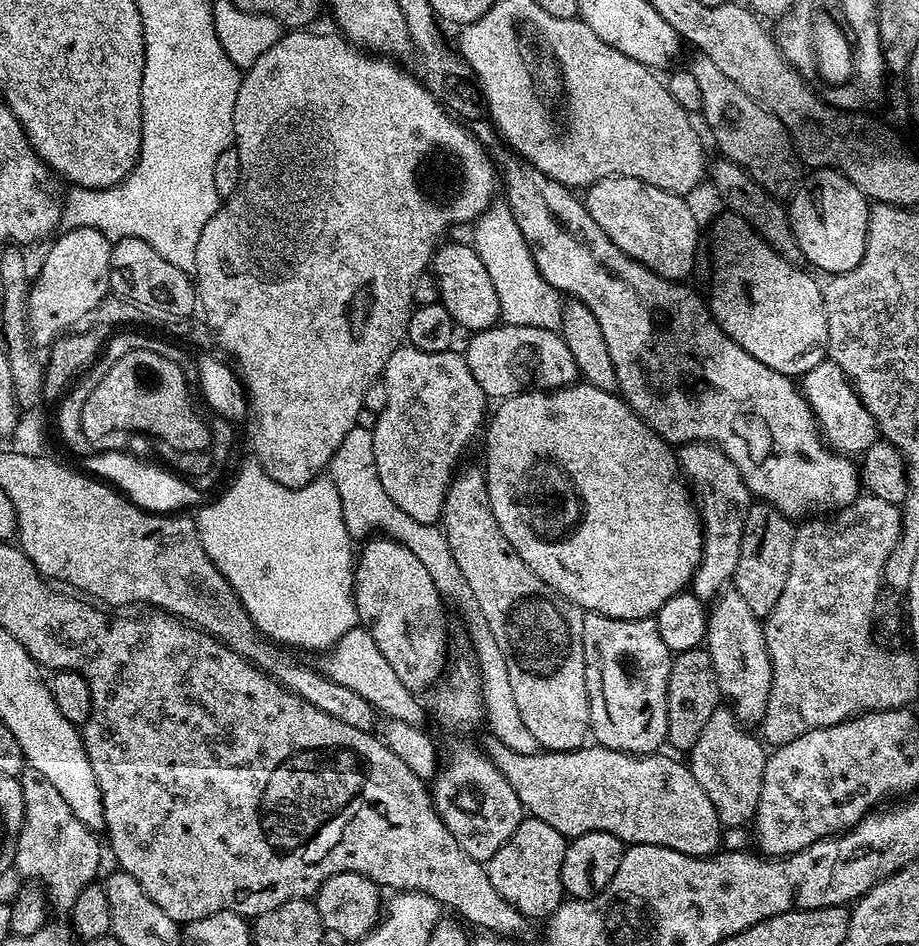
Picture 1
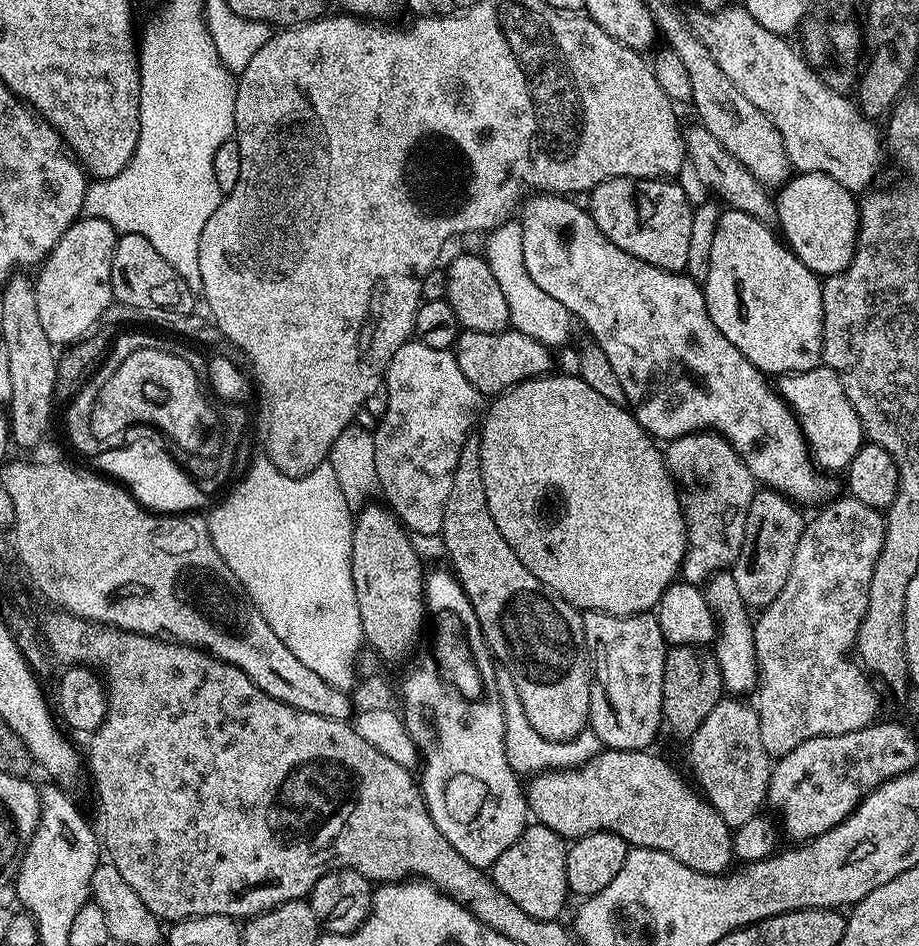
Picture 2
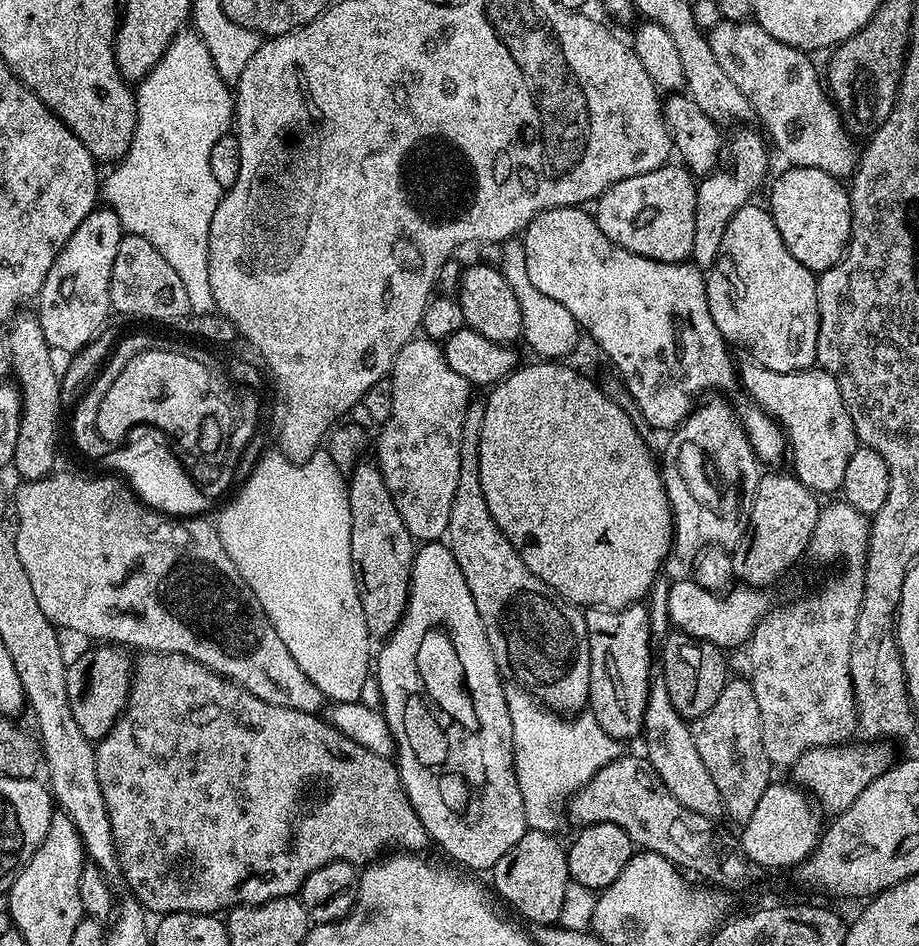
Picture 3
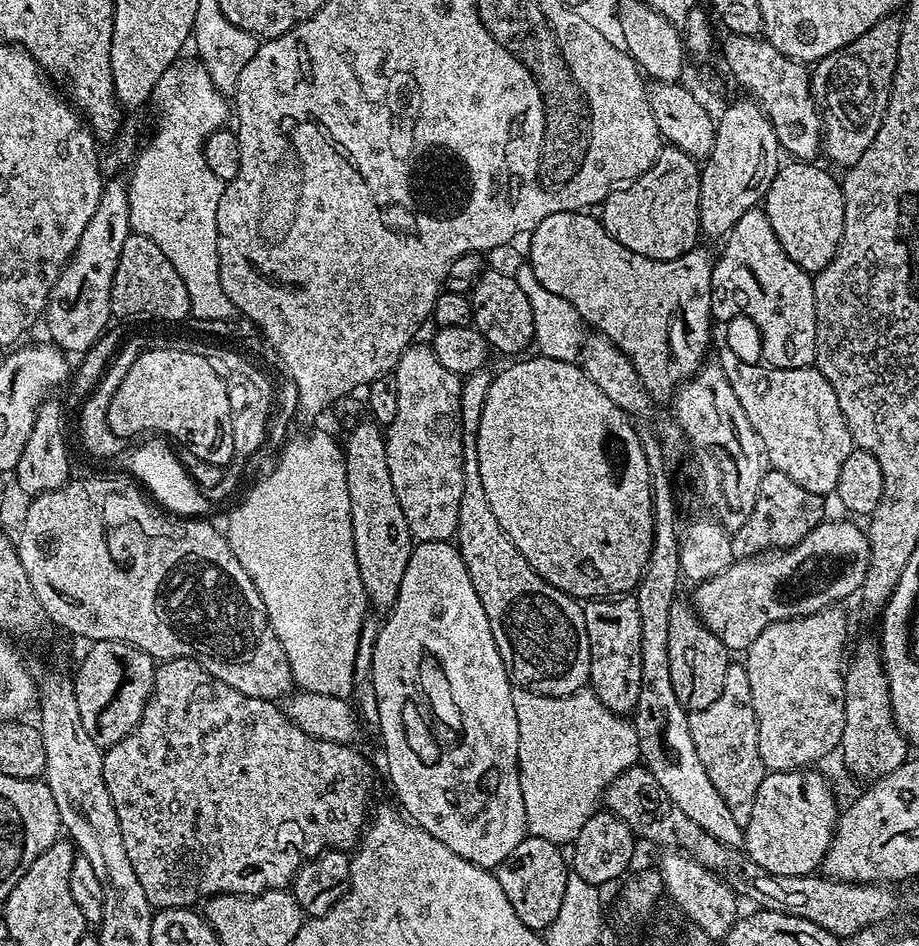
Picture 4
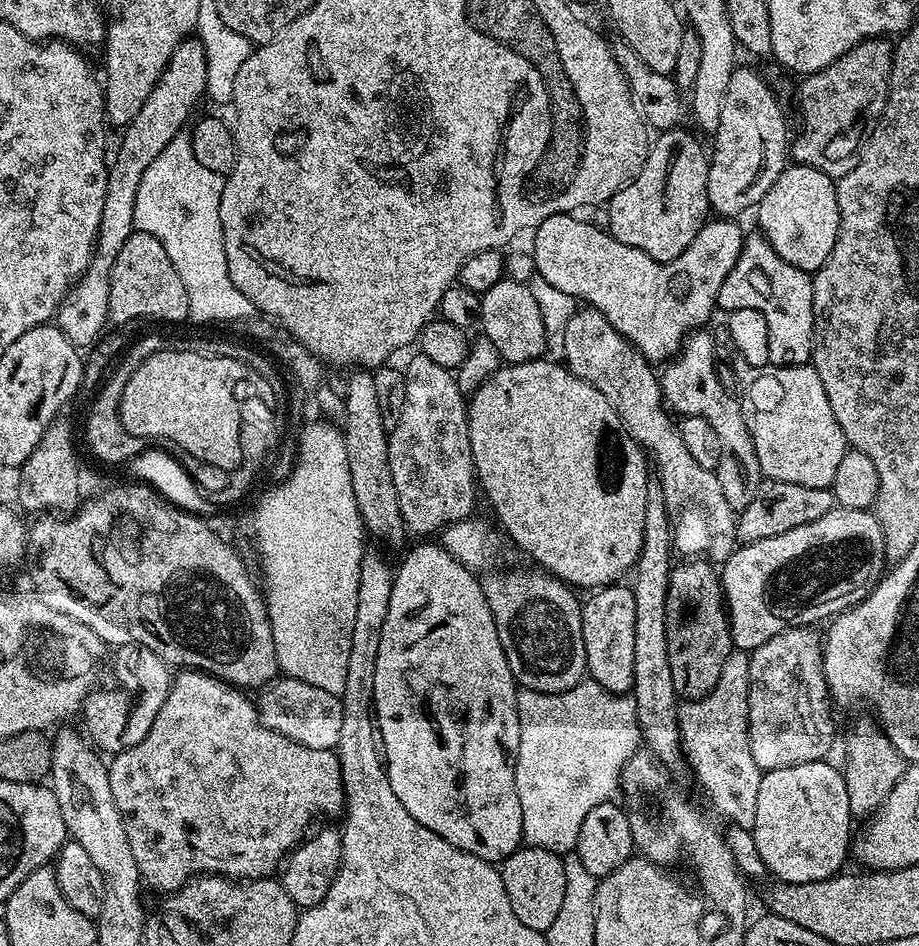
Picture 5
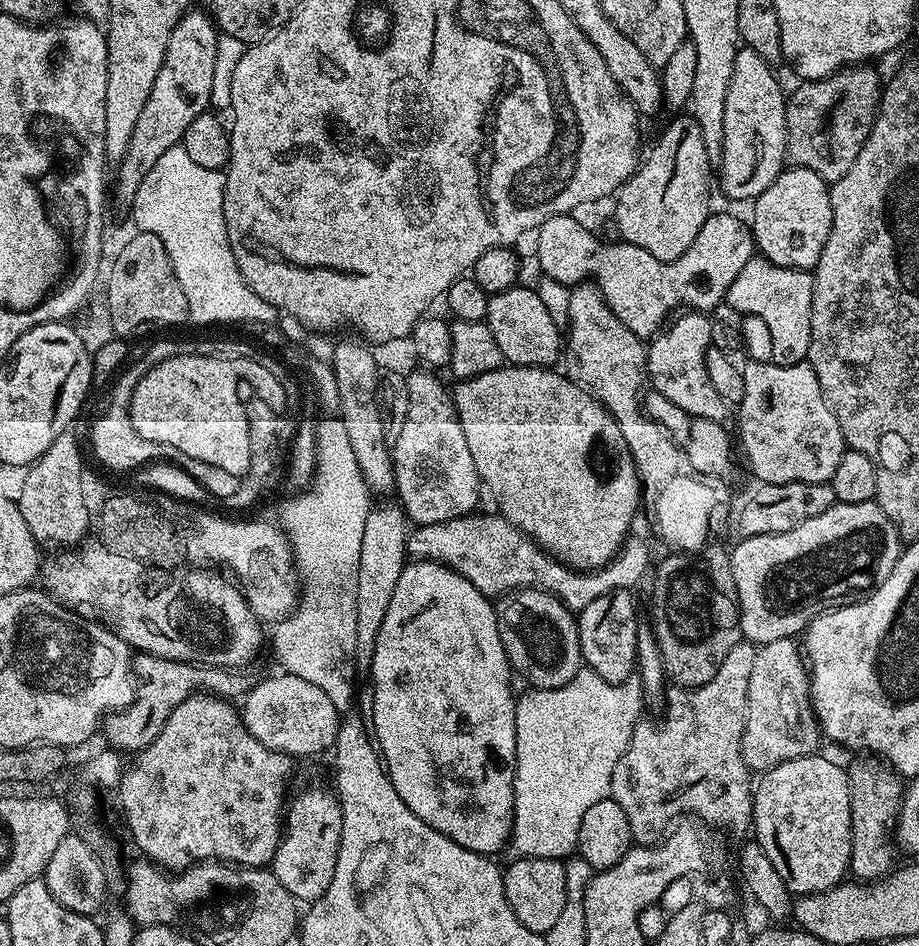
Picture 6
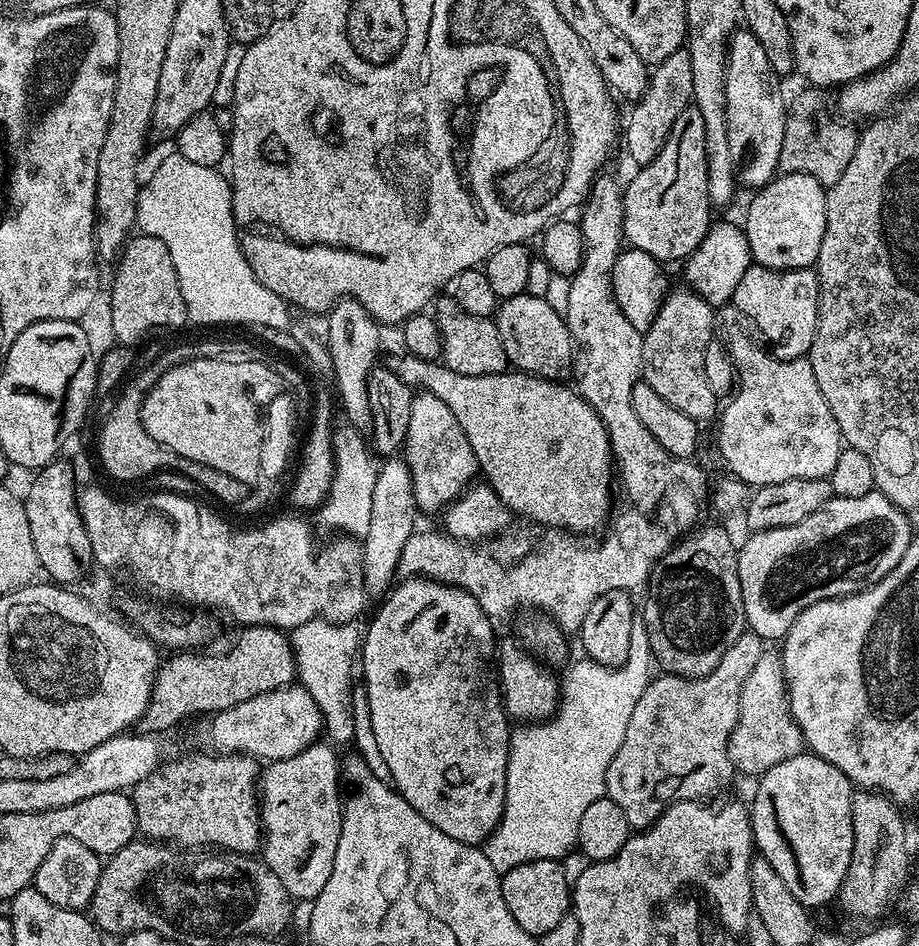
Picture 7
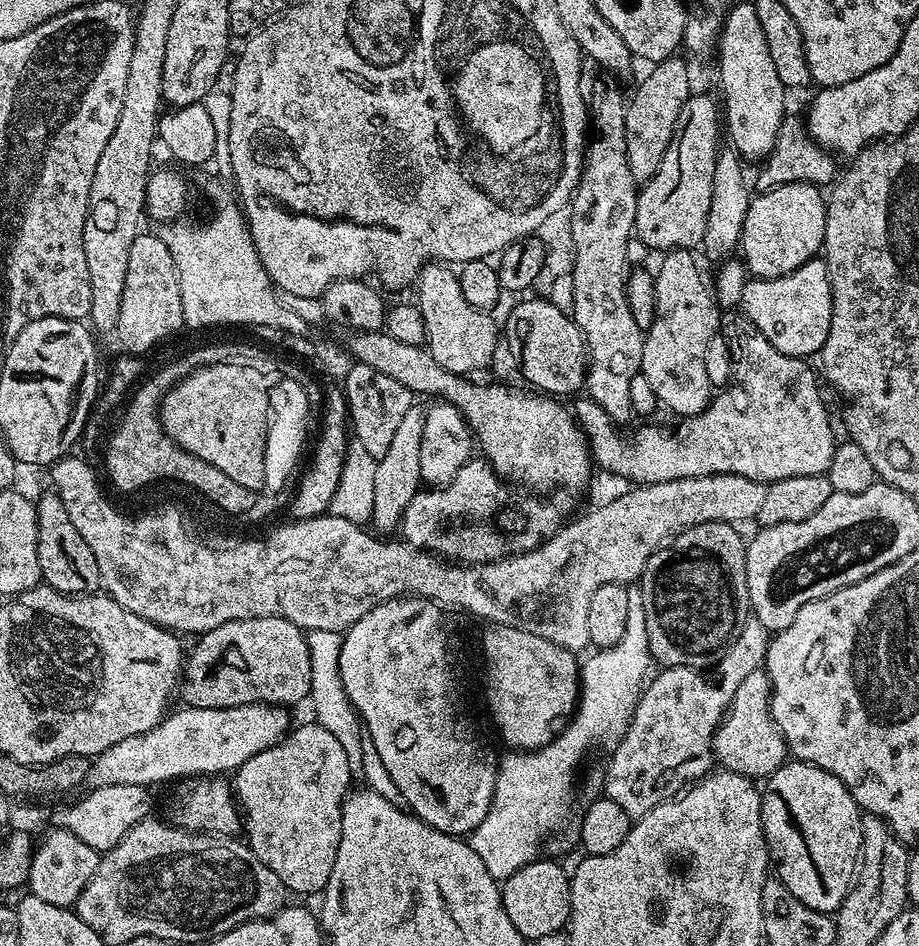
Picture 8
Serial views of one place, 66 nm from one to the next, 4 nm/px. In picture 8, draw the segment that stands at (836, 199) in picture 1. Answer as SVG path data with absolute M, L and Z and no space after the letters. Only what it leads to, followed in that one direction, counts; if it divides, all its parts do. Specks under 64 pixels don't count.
M801 180L778 184L756 195L748 201L739 251L744 252L742 263L755 279L773 280L798 270L823 249L828 205L817 185Z

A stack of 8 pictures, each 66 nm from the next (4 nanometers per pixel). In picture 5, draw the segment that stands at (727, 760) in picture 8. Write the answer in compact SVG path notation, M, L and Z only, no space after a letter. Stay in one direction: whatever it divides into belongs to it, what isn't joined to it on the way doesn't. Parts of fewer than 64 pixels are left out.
M805 626L802 628L788 628L782 634L778 634L774 638L770 638L770 642L762 642L762 646L758 646L754 649L748 658L750 662L750 714L748 715L748 737L750 738L750 754L754 754L754 762L758 762L761 773L769 772L770 770L782 770L786 766L798 766L802 762L814 762L815 760L825 759L829 754L828 751L832 748L832 739L836 736L836 724L832 721L832 708L834 709L833 701L830 699L830 693L828 690L828 683L824 677L824 646L822 643L821 633L816 633L817 629L812 626Z

